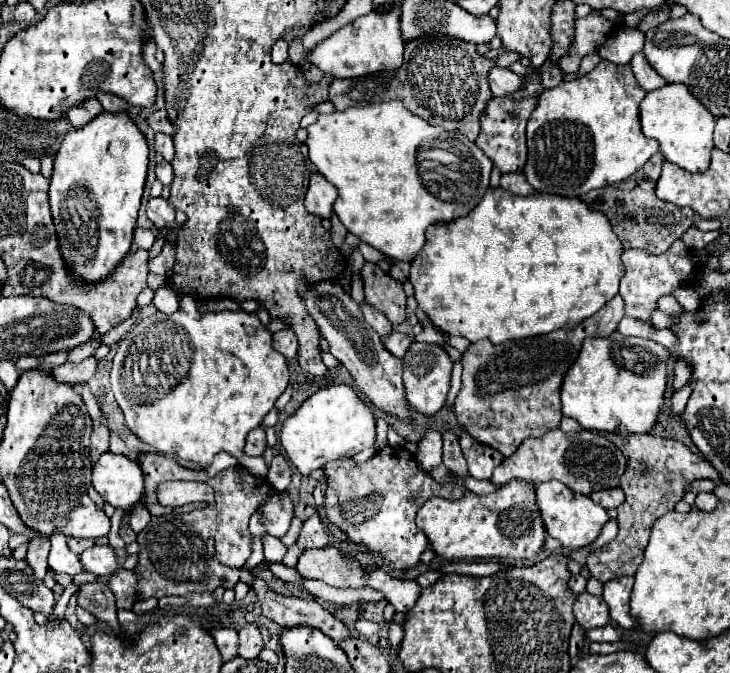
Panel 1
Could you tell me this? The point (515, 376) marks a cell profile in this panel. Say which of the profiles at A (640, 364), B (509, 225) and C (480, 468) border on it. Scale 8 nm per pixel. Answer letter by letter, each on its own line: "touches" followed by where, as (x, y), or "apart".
A: touches (573, 361)
B: touches (548, 332)
C: touches (485, 443)

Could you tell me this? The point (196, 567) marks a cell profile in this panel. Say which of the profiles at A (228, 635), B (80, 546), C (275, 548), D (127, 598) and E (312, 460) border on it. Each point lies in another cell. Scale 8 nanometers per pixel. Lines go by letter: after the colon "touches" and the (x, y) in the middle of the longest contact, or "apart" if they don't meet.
A: apart
B: apart
C: apart
D: touches (136, 585)
E: apart

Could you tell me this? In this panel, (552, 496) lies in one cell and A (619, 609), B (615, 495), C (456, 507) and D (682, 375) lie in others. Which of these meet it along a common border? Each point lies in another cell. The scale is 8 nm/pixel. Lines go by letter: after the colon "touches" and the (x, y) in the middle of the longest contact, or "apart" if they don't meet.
A: apart
B: touches (597, 503)
C: touches (539, 510)
D: apart

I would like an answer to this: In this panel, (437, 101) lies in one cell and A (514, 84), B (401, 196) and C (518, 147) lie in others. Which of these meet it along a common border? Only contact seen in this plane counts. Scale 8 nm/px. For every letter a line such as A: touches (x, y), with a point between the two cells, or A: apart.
A: touches (488, 81)
B: touches (411, 112)
C: touches (479, 118)

